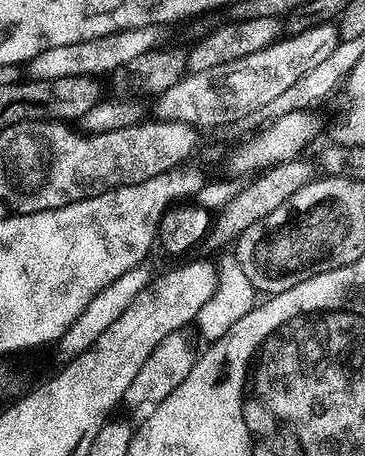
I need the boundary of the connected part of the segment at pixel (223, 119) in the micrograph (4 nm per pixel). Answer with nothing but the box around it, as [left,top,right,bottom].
[155,24,340,129]

